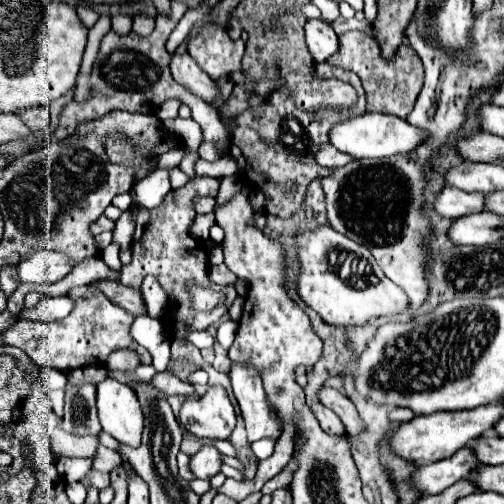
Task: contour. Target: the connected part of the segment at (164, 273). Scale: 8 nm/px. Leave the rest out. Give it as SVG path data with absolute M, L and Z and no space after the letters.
M196 176L190 184L170 190L164 202L158 208L144 210L136 202L132 202L132 218L136 222L136 234L132 240L132 262L122 268L120 282L140 288L142 278L146 274L154 274L160 284L166 288L166 292L174 292L176 300L180 302L180 308L170 310L192 310L190 308L190 296L186 290L186 282L194 280L200 286L210 286L208 278L208 256L204 252L204 246L198 244L194 236L190 236L190 226L194 222L194 196L216 196L220 188L218 178L200 178Z

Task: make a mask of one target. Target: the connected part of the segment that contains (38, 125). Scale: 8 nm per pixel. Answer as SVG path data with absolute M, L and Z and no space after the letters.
M28 108L28 110L18 112L18 116L30 130L36 130L36 132L48 130L48 126L50 126L50 110L48 108Z

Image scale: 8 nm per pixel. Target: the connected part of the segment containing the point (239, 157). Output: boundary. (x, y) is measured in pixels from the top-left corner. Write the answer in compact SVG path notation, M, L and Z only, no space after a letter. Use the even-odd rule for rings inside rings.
M320 62L316 64L316 72L322 78L338 78L342 82L348 82L356 88L358 92L358 104L352 110L346 112L328 112L322 114L320 118L314 114L308 114L304 110L300 110L288 94L284 92L276 92L268 98L266 106L258 106L258 108L248 108L246 112L242 112L240 116L234 118L236 128L232 130L232 156L238 162L238 176L242 176L242 172L246 172L242 182L248 182L252 186L252 190L258 190L266 196L266 206L264 212L266 214L274 214L278 218L290 218L292 214L296 214L302 208L304 196L306 196L306 188L312 180L322 180L324 176L332 174L334 168L324 168L316 162L316 152L320 150L322 144L328 144L328 132L330 128L340 122L346 120L350 114L364 114L366 112L366 96L364 96L364 88L360 84L360 78L348 70L340 70L336 66L330 66L328 62ZM288 180L296 180L298 190L296 190L296 202L286 202L284 198L284 188Z

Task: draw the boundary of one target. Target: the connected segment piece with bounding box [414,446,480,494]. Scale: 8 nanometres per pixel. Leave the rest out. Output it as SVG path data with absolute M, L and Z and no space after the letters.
M466 446L458 450L452 458L420 466L414 474L414 486L422 494L440 494L454 482L462 478L472 478L472 472L476 472L478 464L480 462L476 460L476 454L472 452L472 448Z

